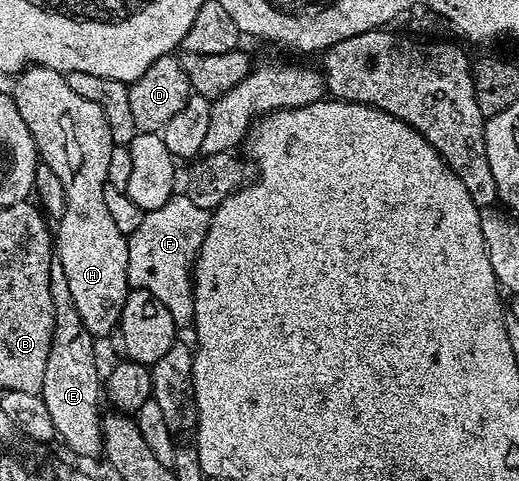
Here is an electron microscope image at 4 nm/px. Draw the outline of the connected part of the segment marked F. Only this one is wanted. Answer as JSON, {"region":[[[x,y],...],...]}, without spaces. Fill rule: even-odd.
{"region":[[[175,192],[164,206],[145,213],[138,230],[127,237],[128,274],[133,289],[146,289],[167,307],[177,329],[189,329],[195,318],[192,268],[213,213],[196,206],[184,192]]]}

